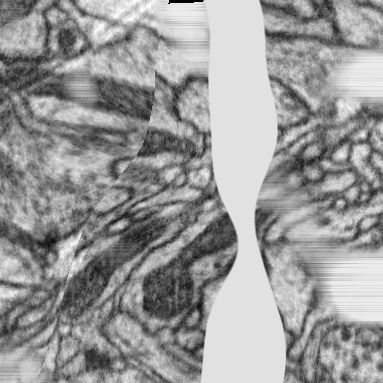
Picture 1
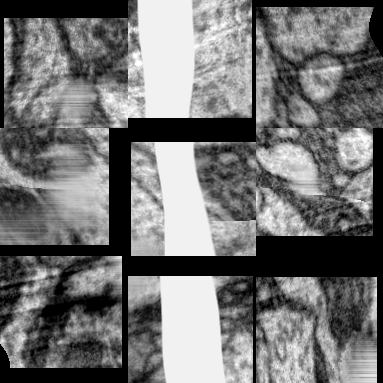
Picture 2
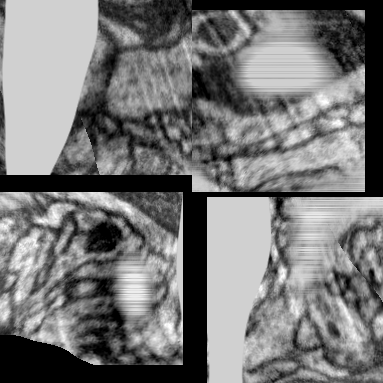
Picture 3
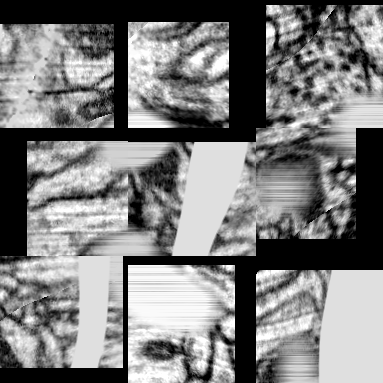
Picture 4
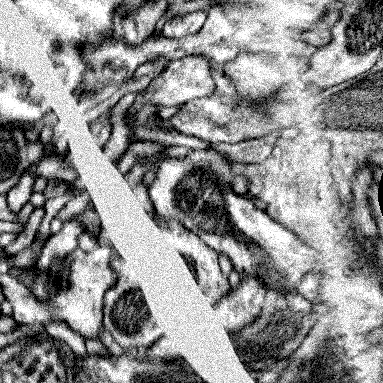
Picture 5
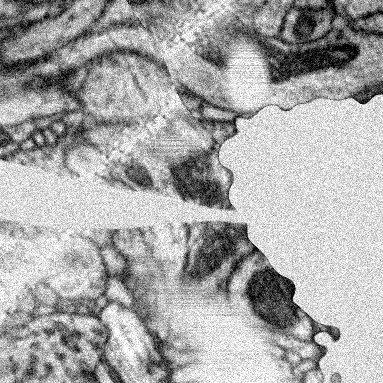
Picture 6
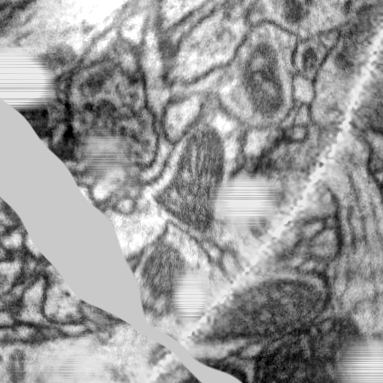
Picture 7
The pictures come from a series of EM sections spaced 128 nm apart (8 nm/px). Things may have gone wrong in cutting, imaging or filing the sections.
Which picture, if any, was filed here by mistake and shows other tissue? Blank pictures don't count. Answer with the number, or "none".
2

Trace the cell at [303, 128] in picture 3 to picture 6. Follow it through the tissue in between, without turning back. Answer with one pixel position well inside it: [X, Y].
[212, 112]

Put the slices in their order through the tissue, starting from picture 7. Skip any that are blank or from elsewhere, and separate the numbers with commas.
7, 5, 1, 4, 6, 3

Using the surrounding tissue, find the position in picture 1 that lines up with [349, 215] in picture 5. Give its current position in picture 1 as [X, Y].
[23, 227]

